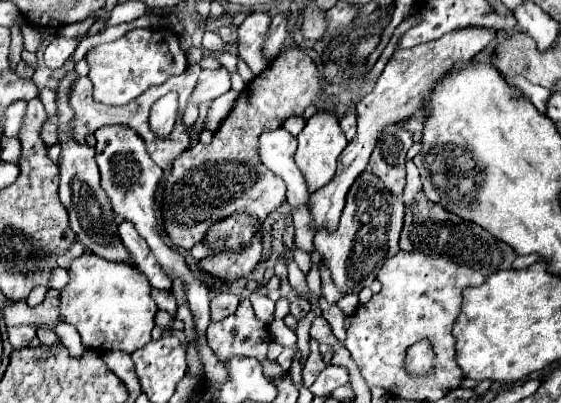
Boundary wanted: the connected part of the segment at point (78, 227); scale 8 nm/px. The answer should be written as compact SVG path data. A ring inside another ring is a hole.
M70 71L60 81L60 87L58 87L58 93L60 93L60 105L58 105L58 111L60 111L60 145L62 145L62 153L60 153L60 201L68 209L70 227L76 233L78 241L86 247L86 251L96 253L96 255L100 255L108 261L130 261L132 263L128 251L124 249L124 245L120 243L118 235L116 235L118 225L114 223L114 211L110 207L110 201L100 187L100 175L98 175L98 167L96 167L96 161L94 161L94 149L88 147L88 145L78 145L70 135L74 111L66 103L66 93L70 91L76 77L78 75L74 71Z

